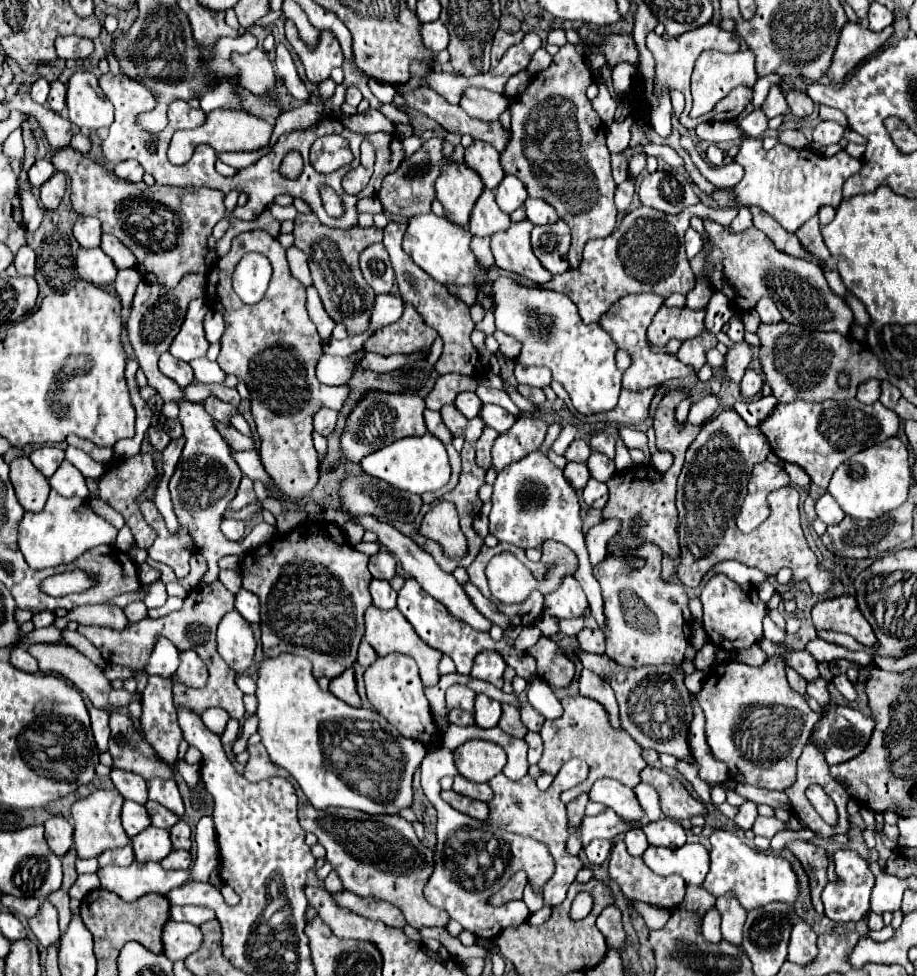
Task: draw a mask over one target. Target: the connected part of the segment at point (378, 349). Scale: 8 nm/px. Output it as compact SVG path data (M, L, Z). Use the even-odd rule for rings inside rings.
M404 303L404 315L400 317L400 321L376 331L366 341L364 349L382 357L396 353L412 355L416 351L428 353L436 337L436 331L432 331L432 327L428 327L420 319L420 313L410 303Z

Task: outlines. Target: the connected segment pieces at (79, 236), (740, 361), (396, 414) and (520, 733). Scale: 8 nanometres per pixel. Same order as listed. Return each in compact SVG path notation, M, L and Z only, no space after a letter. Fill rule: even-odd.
M78 217L74 223L74 237L82 247L98 247L100 235L100 221L96 217Z
M720 333L718 341L728 347L728 353L726 353L726 371L728 371L730 379L734 383L740 383L740 379L742 379L748 363L750 363L750 359L752 359L752 347L746 341L732 343L726 333Z
M372 391L362 399L356 409L350 413L346 421L346 431L342 435L342 451L348 455L352 461L360 461L362 457L370 455L372 451L378 451L380 447L386 447L388 443L394 443L404 437L412 435L424 435L426 425L424 425L424 399L420 395L388 395L380 391Z
M502 703L502 717L498 723L506 733L510 733L512 737L524 737L528 733L528 729L524 727L524 723L520 721L520 709L516 705L510 703Z

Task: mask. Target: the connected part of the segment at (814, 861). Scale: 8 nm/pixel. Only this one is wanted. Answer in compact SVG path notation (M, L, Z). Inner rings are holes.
M794 841L788 845L788 849L796 855L796 859L802 863L808 879L810 879L810 897L816 913L824 913L824 907L820 903L820 891L828 883L826 877L826 865L828 865L828 855L824 849L808 843L808 841Z

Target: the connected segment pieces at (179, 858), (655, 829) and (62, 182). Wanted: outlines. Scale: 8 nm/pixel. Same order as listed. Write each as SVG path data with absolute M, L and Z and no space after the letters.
M170 851L170 855L160 861L164 869L188 869L192 863L192 857L188 851Z
M660 819L660 821L654 821L654 823L646 823L642 827L642 831L646 833L648 843L656 845L656 847L676 849L676 847L686 843L686 831L674 819Z
M54 173L52 179L48 179L42 187L40 187L40 201L44 205L44 209L54 211L60 207L62 197L66 191L66 177L64 173Z

